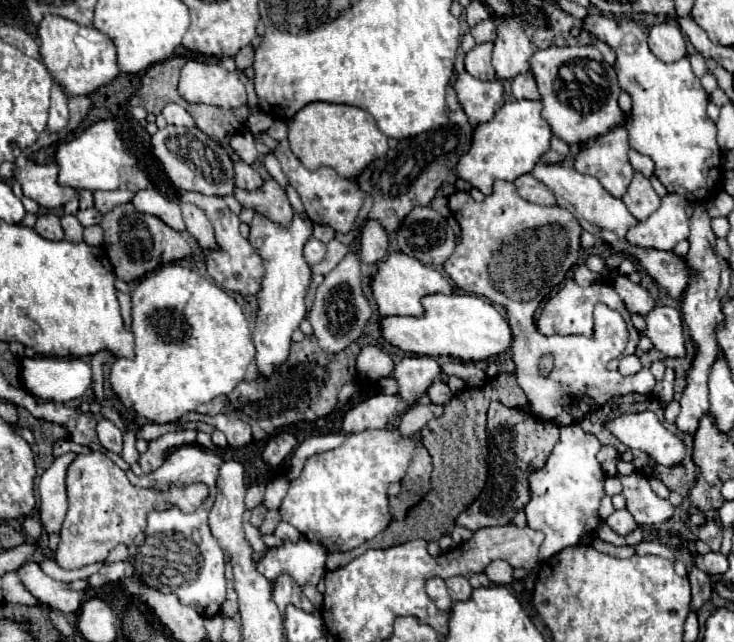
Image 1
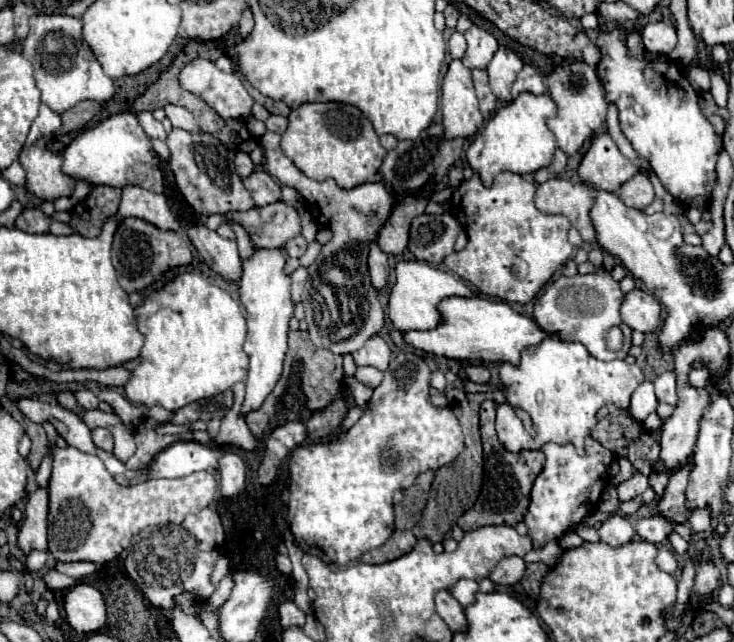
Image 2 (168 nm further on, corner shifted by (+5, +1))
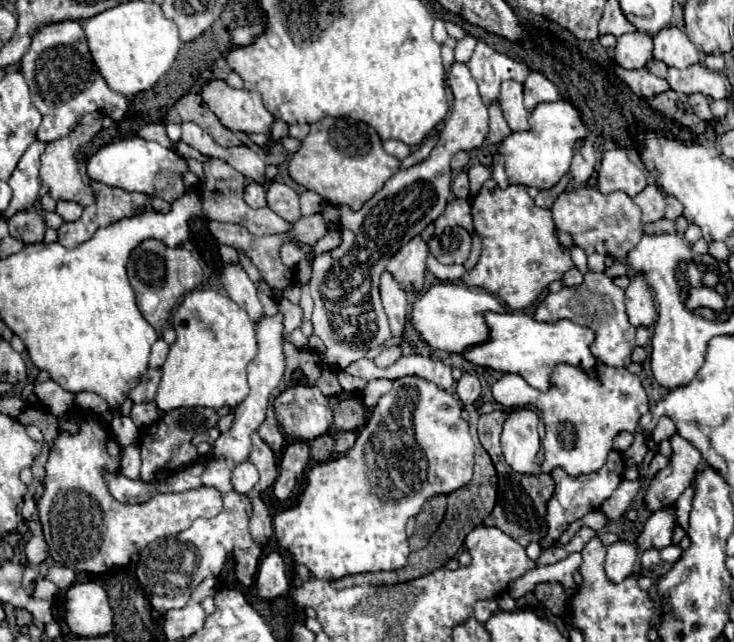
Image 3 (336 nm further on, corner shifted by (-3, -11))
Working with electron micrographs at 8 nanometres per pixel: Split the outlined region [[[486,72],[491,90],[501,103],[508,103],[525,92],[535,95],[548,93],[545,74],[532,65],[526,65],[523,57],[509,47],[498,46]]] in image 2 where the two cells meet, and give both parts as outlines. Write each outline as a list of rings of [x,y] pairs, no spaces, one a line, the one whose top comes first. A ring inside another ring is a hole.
[[[498,46],[493,59],[486,68],[489,85],[499,102],[512,100],[511,87],[517,74],[524,68],[524,59],[509,47]]]
[[[524,65],[524,68],[517,74],[511,87],[512,99],[519,94],[529,92],[530,94],[540,95],[548,93],[548,88],[544,83],[545,74],[540,73],[532,65]]]

